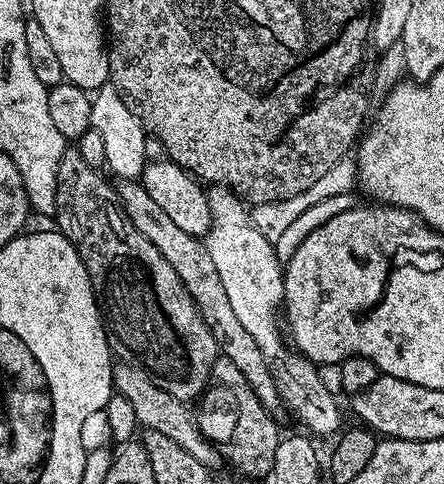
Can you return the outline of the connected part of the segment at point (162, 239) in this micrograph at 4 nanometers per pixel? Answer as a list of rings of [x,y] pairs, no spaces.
[[[121,180],[116,190],[126,218],[136,229],[140,229],[140,233],[144,233],[148,241],[152,241],[152,245],[156,245],[156,249],[160,249],[160,253],[164,253],[164,261],[168,261],[168,265],[176,269],[176,277],[184,281],[184,289],[188,289],[196,309],[200,309],[208,329],[212,329],[212,337],[216,337],[219,352],[225,359],[232,361],[232,365],[236,365],[240,373],[244,373],[244,381],[252,385],[252,393],[256,393],[263,409],[271,413],[277,412],[277,407],[281,408],[283,401],[278,395],[276,381],[264,361],[264,353],[260,353],[260,345],[256,345],[256,340],[249,335],[248,329],[244,329],[244,325],[240,325],[239,319],[236,318],[236,312],[232,310],[232,304],[228,301],[228,293],[224,289],[224,284],[220,282],[220,273],[212,262],[212,256],[208,254],[205,242],[199,236],[184,233],[184,229],[179,229],[165,215],[164,209],[160,209],[160,205],[152,201],[148,189],[144,189],[140,181]]]

